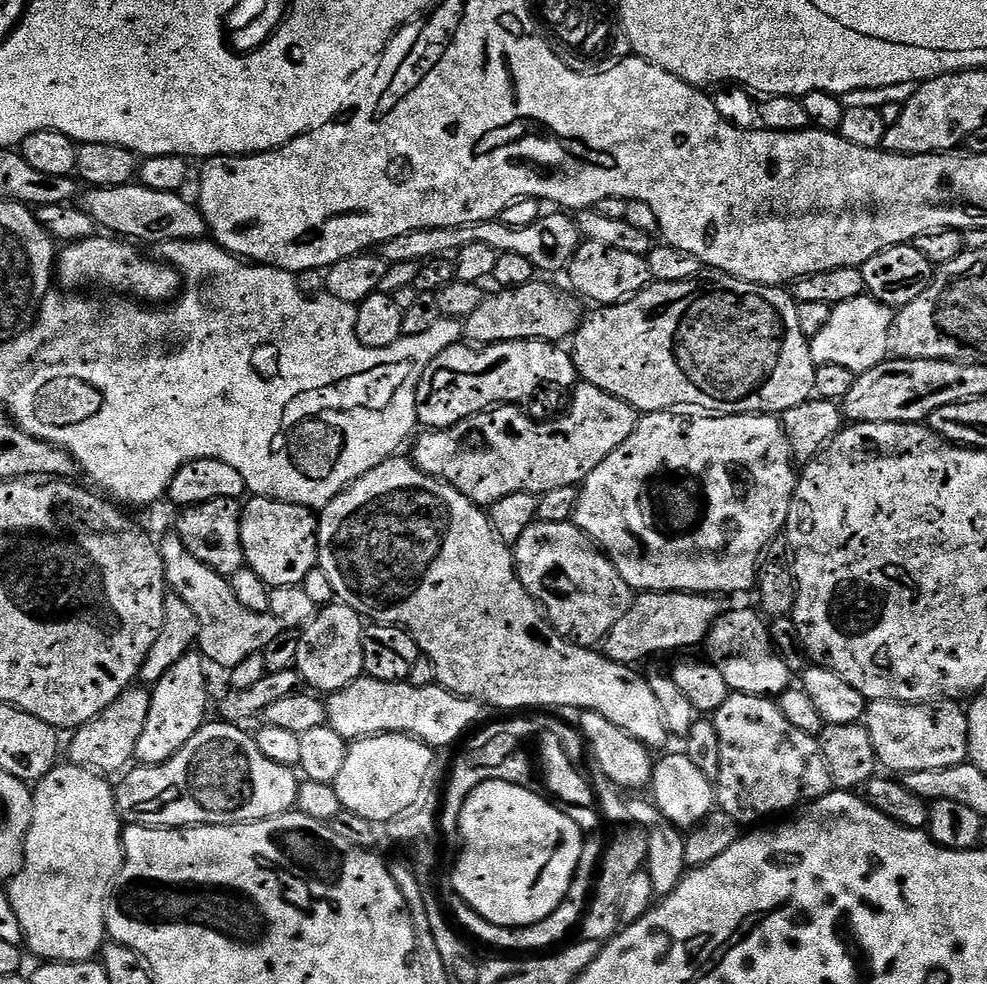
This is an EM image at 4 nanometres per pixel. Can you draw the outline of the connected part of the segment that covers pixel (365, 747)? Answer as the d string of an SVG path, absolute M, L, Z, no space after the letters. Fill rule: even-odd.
M383 732L381 736L366 736L362 740L351 741L346 763L342 765L334 785L341 809L358 814L358 818L370 818L370 822L377 826L384 826L387 820L399 821L401 816L421 803L420 795L424 792L424 783L432 772L432 756L434 750L430 745L415 740L413 736L393 732Z

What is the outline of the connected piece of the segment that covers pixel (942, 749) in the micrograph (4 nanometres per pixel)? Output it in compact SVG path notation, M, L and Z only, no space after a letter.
M874 700L865 707L864 729L874 742L874 754L881 769L889 768L892 774L907 774L920 770L946 770L968 760L968 714L959 703L951 700L902 704L898 700Z

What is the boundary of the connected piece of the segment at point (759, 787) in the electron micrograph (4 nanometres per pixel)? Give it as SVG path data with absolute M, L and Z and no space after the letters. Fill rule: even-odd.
M732 692L726 702L718 706L714 723L722 749L722 770L714 781L716 803L719 811L730 814L734 822L756 826L767 816L807 806L833 791L819 739L796 729L783 716L775 699Z

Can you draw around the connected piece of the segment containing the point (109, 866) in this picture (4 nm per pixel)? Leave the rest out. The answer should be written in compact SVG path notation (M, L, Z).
M60 762L35 785L32 794L32 821L24 839L24 865L12 877L6 891L8 900L14 906L14 914L24 931L24 944L34 955L41 956L39 958L41 961L76 964L80 960L92 960L106 943L104 901L108 899L108 889L112 887L112 880L124 865L124 837L120 812L116 808L116 788L108 785L104 780L107 779L101 773L93 772L91 768L83 768L71 762Z

